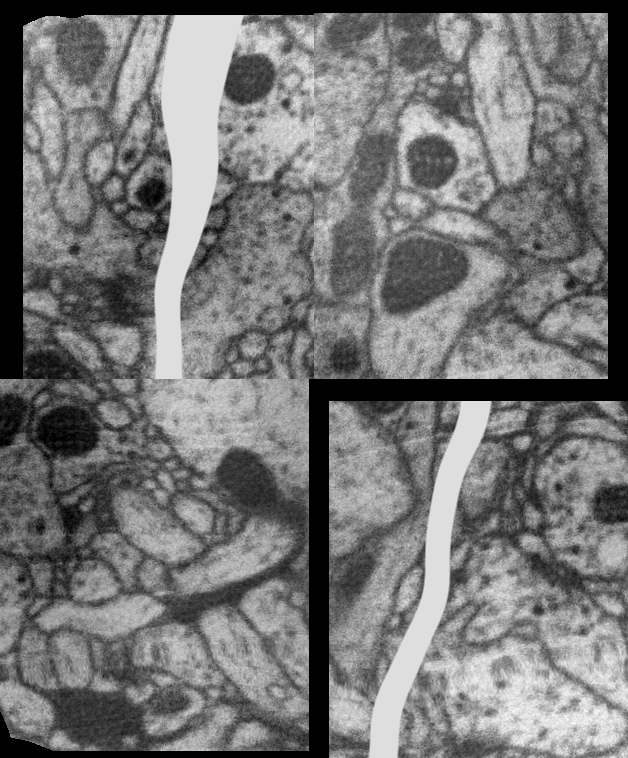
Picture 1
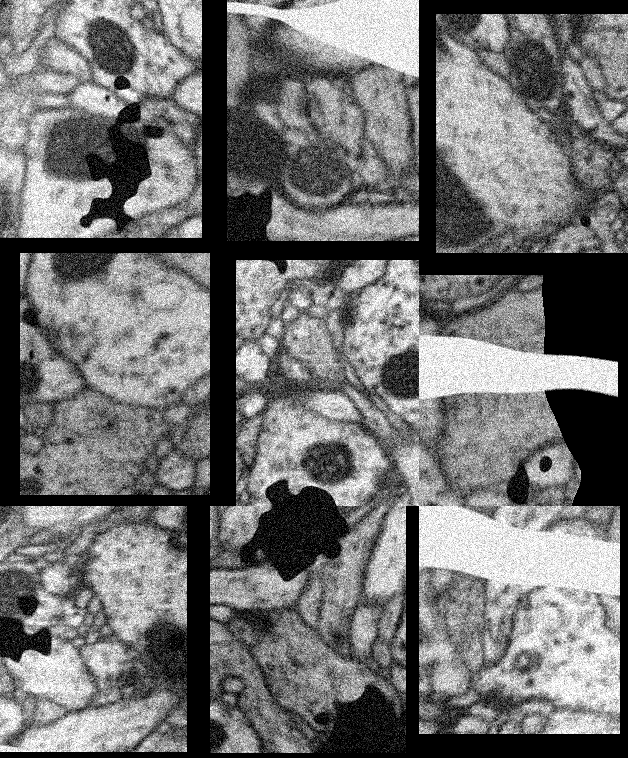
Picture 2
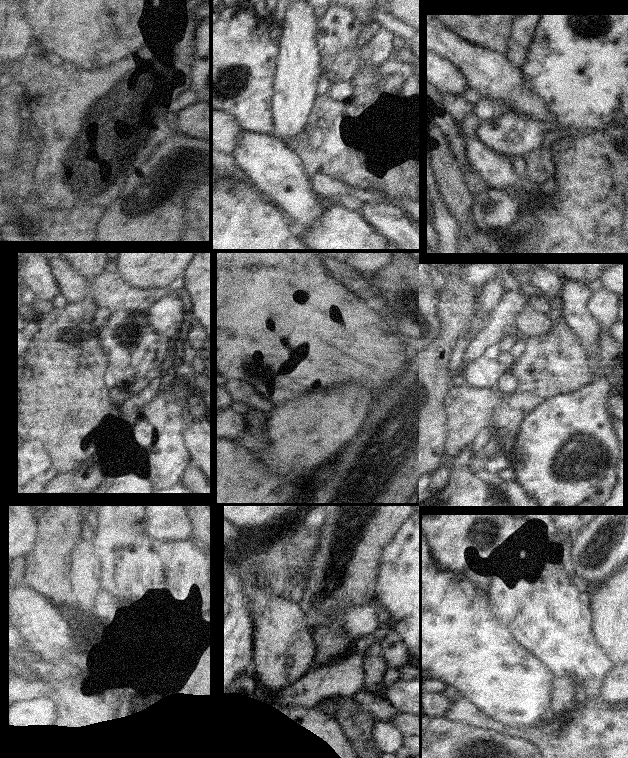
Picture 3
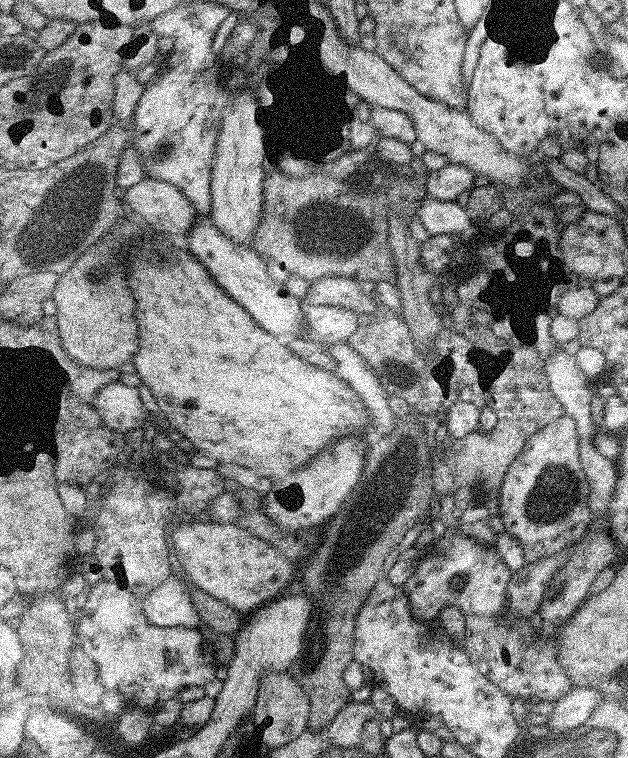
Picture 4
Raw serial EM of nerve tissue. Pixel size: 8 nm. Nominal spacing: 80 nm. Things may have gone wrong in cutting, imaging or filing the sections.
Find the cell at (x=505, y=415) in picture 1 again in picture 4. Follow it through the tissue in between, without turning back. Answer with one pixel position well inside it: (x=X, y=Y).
(x=461, y=419)

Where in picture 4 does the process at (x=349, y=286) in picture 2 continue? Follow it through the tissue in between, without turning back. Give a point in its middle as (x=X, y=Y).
(x=580, y=302)

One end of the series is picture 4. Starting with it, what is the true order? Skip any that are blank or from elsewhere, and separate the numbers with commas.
4, 3, 1, 2

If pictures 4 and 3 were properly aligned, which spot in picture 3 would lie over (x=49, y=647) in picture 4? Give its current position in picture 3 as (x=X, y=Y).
(x=60, y=543)

